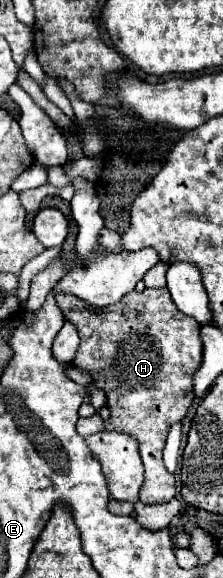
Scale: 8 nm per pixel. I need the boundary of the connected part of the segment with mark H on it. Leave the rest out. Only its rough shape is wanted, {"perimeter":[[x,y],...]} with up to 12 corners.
{"perimeter":[[166,288],[92,308],[72,366],[136,436],[144,504],[176,495],[162,446],[192,404],[200,324]]}

